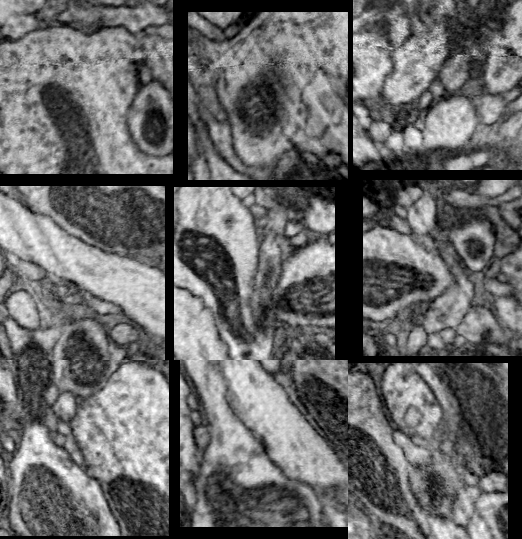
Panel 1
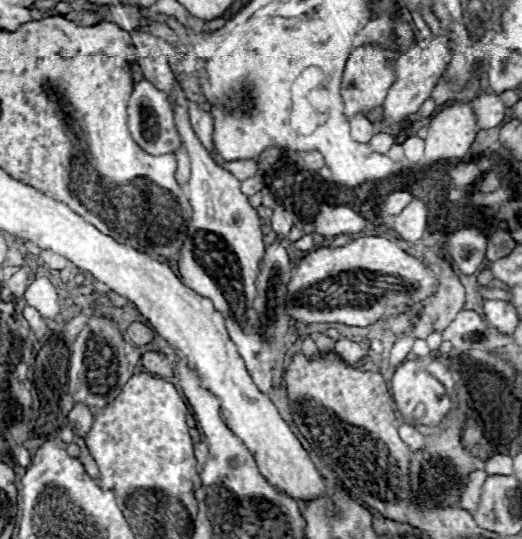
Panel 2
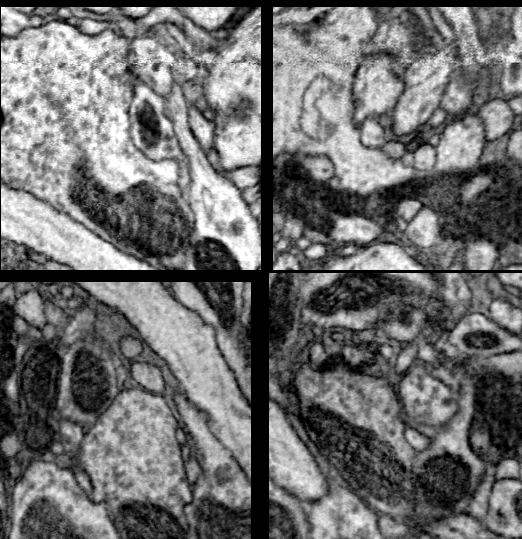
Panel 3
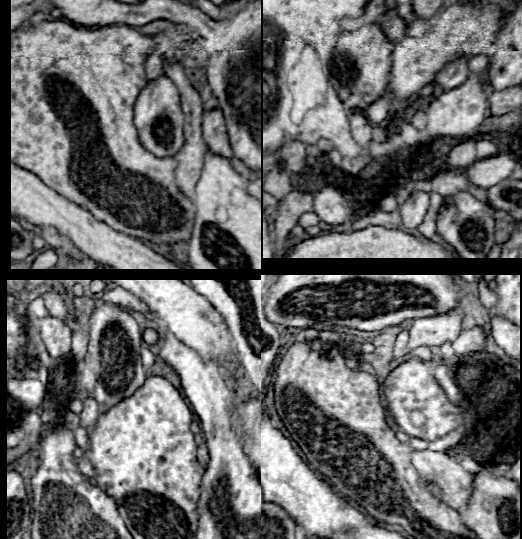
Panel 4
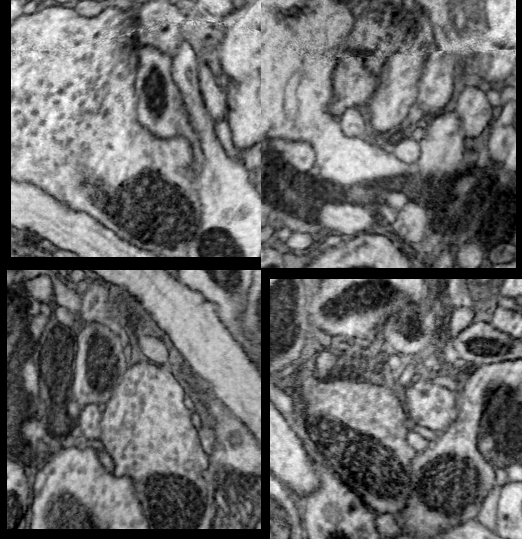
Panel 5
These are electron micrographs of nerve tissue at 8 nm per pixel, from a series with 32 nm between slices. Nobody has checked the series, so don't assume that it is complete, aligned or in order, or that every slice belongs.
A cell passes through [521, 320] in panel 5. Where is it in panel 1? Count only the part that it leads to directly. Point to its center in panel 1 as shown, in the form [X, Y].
[513, 314]

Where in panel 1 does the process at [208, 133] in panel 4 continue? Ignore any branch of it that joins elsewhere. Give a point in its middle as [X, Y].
[221, 135]

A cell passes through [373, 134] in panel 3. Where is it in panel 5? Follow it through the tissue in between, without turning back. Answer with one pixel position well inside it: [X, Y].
[353, 122]

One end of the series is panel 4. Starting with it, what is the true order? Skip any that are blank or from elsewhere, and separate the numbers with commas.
4, 1, 2, 3, 5

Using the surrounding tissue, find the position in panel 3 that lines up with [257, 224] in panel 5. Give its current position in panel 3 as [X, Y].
[250, 242]

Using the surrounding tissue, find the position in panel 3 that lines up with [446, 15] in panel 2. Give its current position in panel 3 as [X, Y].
[457, 22]

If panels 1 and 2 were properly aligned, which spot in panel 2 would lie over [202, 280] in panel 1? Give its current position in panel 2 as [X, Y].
[212, 280]

